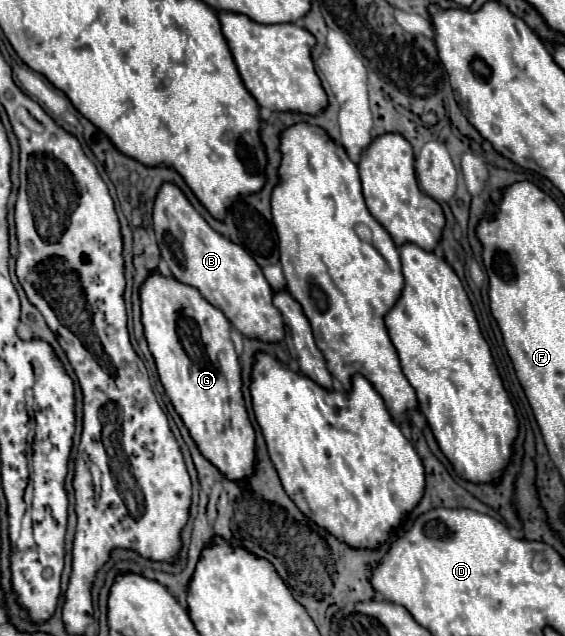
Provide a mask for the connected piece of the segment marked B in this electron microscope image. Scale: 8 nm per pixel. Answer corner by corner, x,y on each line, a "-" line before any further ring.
164,183
154,203
154,231
162,259
172,271
174,279
200,291
200,295
218,307
228,321
250,339
260,339
266,343
278,343
284,339
284,321
278,309
272,305
272,287
258,263
238,245
216,233
190,205
184,193
172,185

